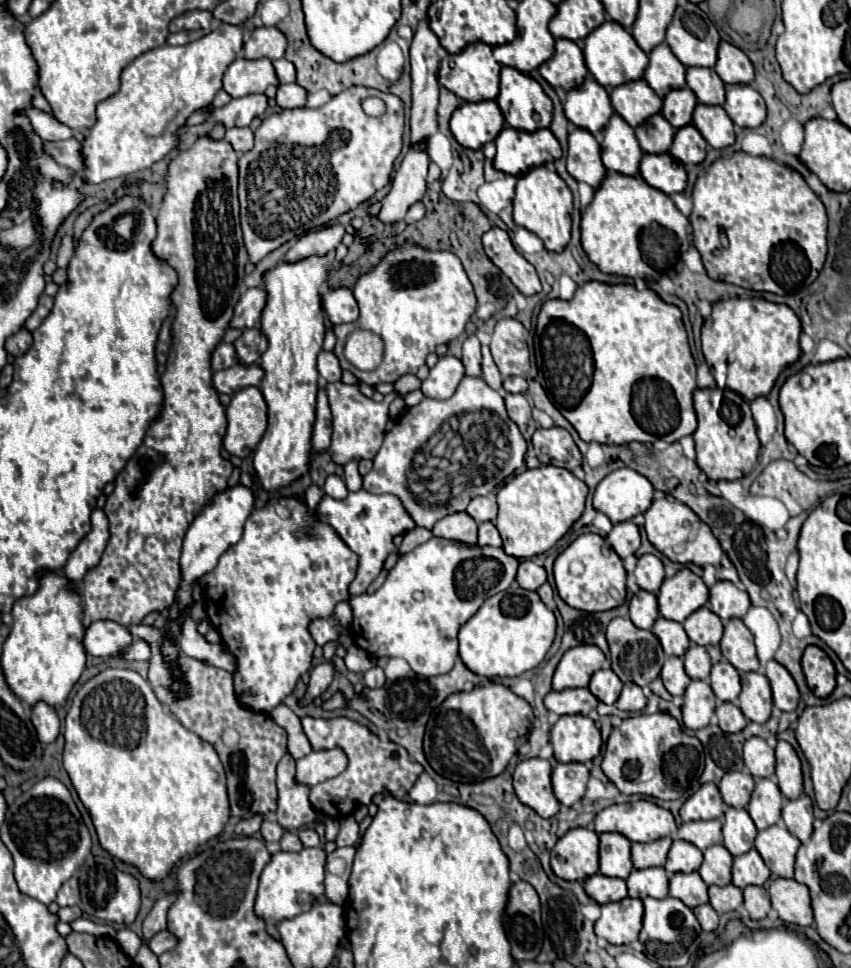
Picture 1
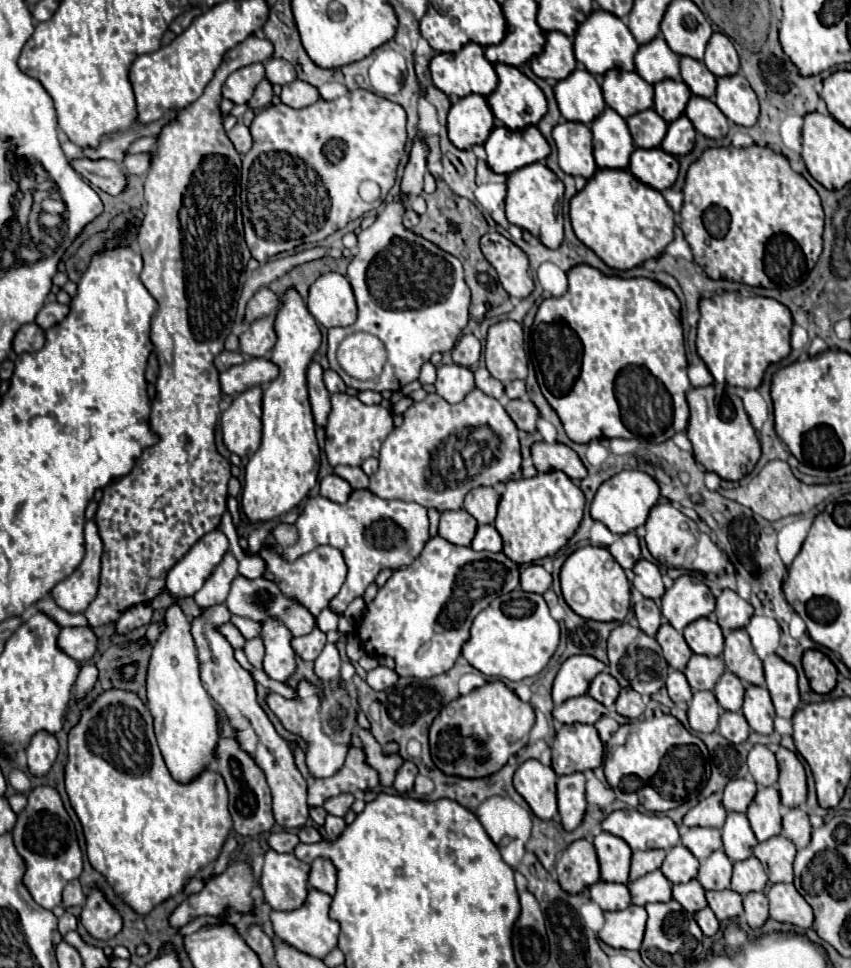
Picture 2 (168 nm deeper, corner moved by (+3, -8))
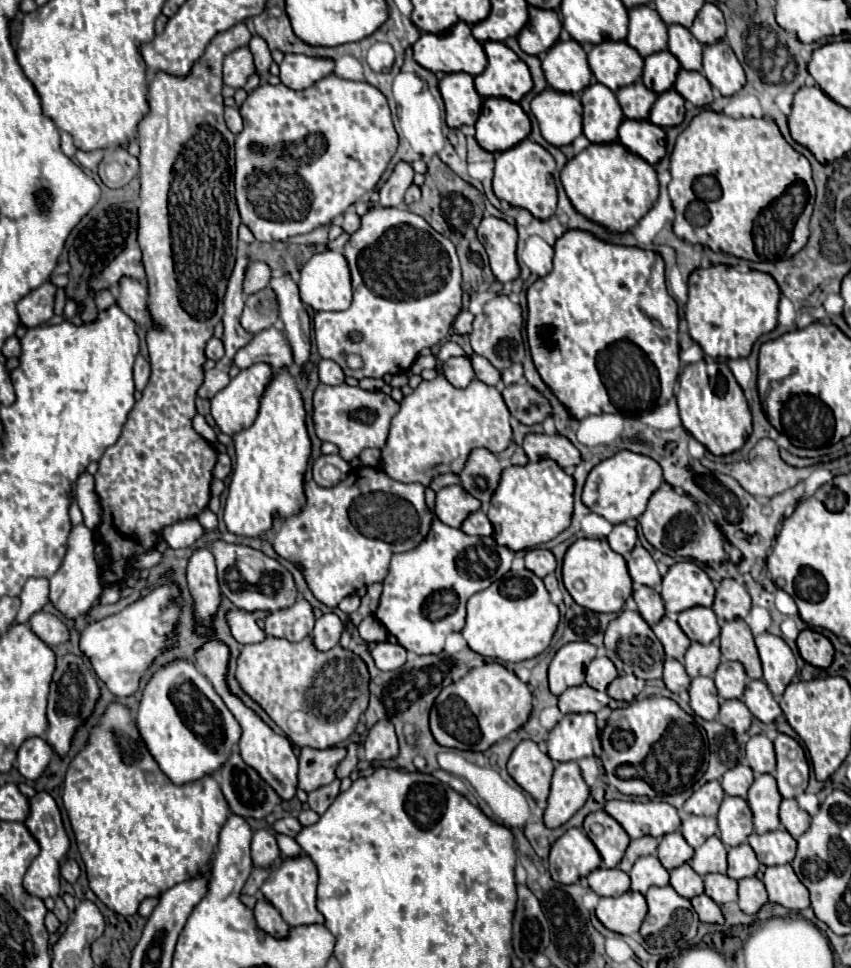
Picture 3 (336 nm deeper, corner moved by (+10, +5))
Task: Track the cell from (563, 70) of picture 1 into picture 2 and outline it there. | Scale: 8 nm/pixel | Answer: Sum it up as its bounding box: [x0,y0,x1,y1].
[531,31,577,79]

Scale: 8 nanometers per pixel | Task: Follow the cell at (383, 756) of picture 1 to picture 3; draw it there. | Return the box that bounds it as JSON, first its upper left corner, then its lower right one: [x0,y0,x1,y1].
[298,746,346,792]

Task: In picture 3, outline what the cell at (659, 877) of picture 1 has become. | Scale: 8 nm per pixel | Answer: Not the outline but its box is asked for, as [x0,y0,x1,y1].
[630,856,670,894]

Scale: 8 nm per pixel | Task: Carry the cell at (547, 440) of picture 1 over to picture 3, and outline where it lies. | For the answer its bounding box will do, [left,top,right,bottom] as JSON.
[522,434,580,466]

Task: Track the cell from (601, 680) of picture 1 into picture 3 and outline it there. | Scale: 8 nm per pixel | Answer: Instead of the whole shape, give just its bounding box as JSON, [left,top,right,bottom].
[586,656,618,692]

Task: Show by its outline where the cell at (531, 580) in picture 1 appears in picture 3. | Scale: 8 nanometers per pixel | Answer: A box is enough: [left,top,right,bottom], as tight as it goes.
[524,548,556,578]

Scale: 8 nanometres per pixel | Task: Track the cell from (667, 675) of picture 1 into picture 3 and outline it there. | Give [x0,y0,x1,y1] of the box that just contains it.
[664,658,690,692]

